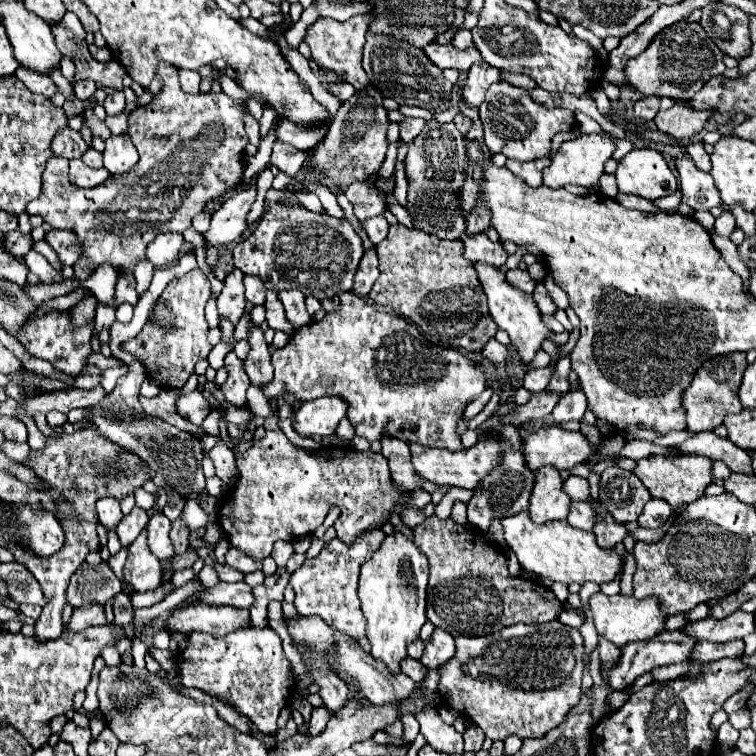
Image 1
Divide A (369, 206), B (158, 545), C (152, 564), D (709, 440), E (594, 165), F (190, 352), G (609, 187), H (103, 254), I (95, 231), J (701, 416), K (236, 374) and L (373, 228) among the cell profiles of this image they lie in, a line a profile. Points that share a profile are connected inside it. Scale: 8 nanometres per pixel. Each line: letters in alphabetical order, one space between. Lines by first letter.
A
B
C
D
E
F
G
H I
J
K
L

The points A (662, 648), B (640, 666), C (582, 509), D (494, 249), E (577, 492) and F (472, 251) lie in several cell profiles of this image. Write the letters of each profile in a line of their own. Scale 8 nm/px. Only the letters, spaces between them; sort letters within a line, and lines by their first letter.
A B
C
D F
E

